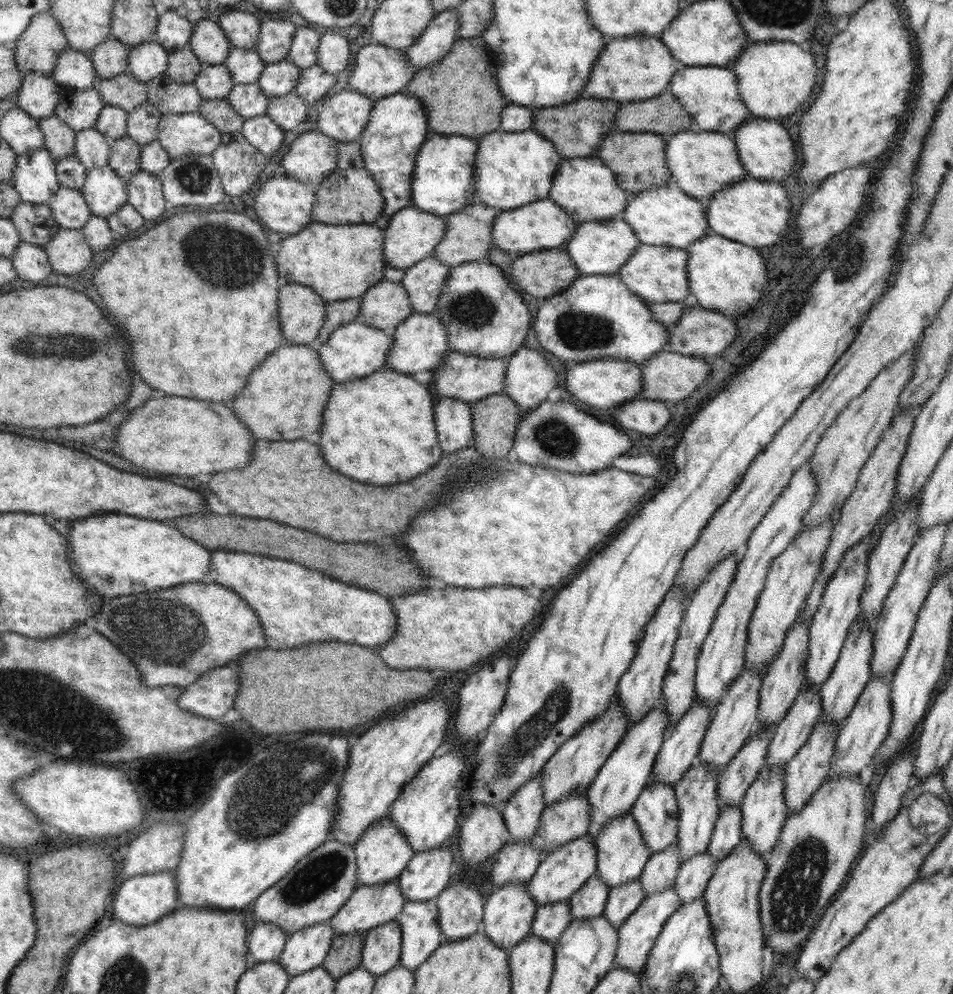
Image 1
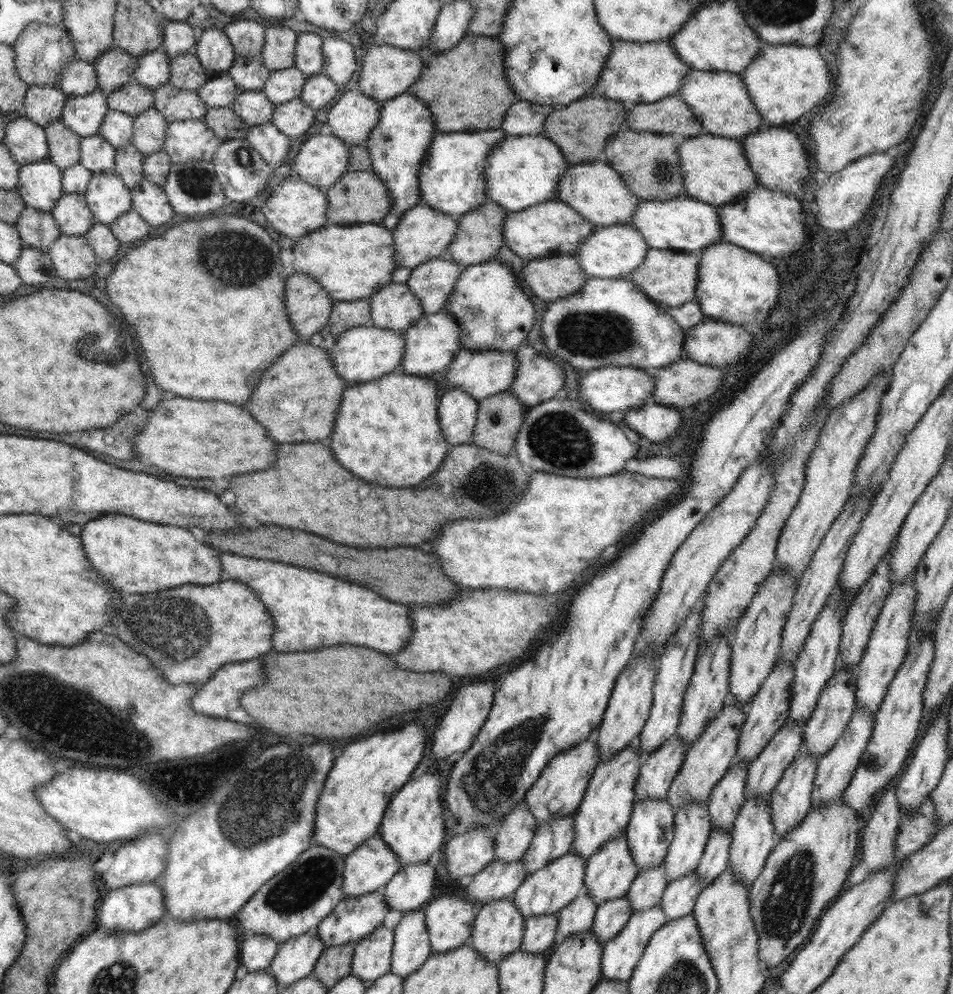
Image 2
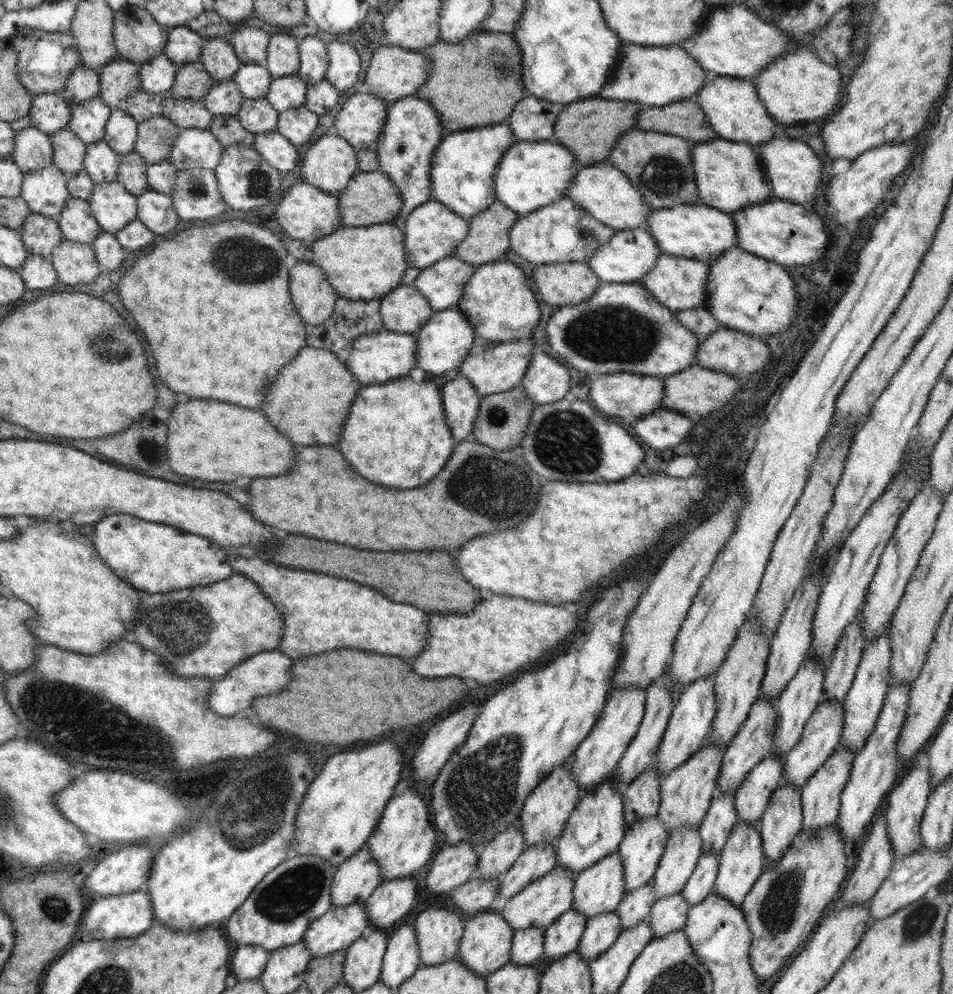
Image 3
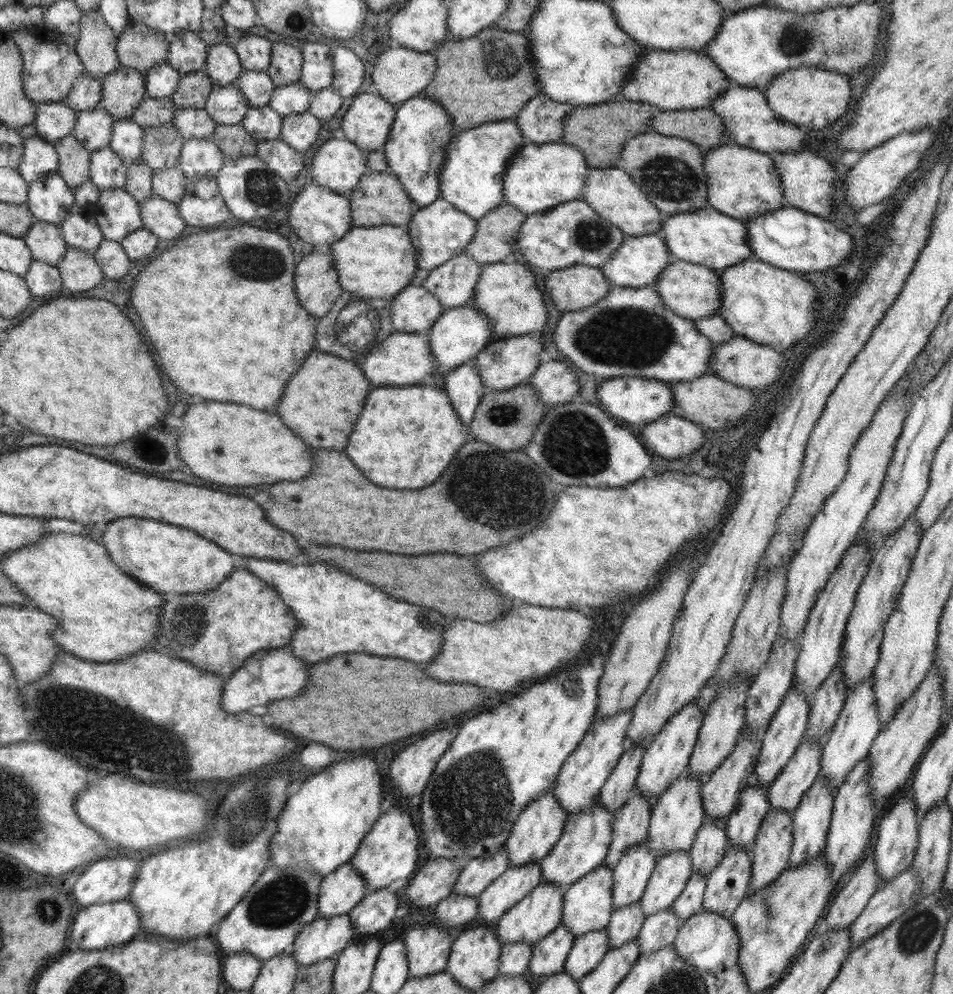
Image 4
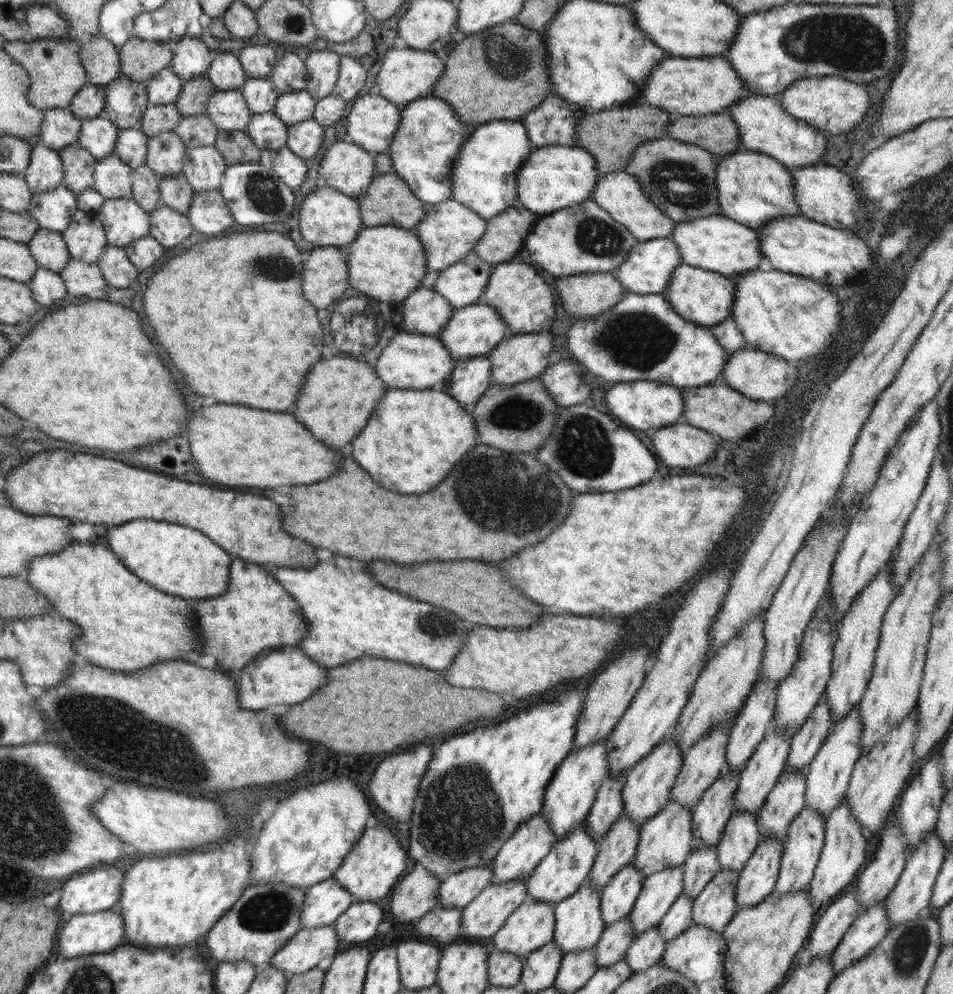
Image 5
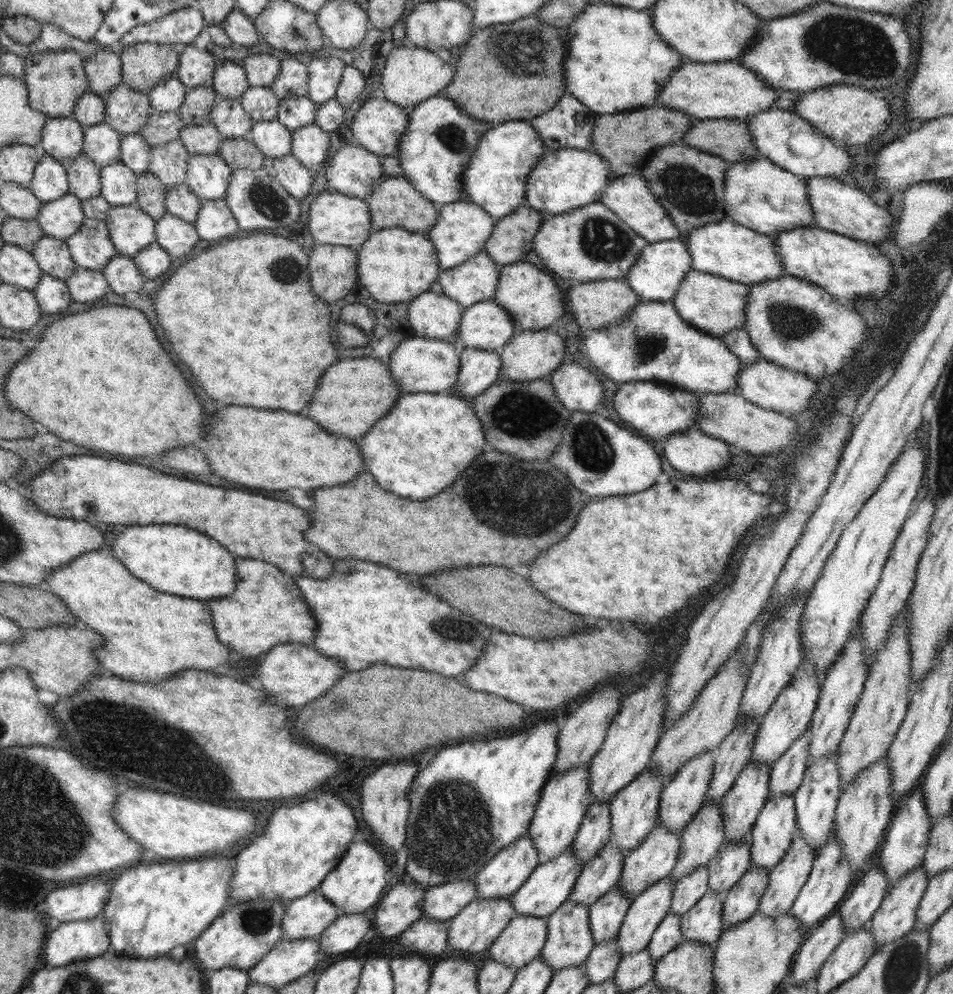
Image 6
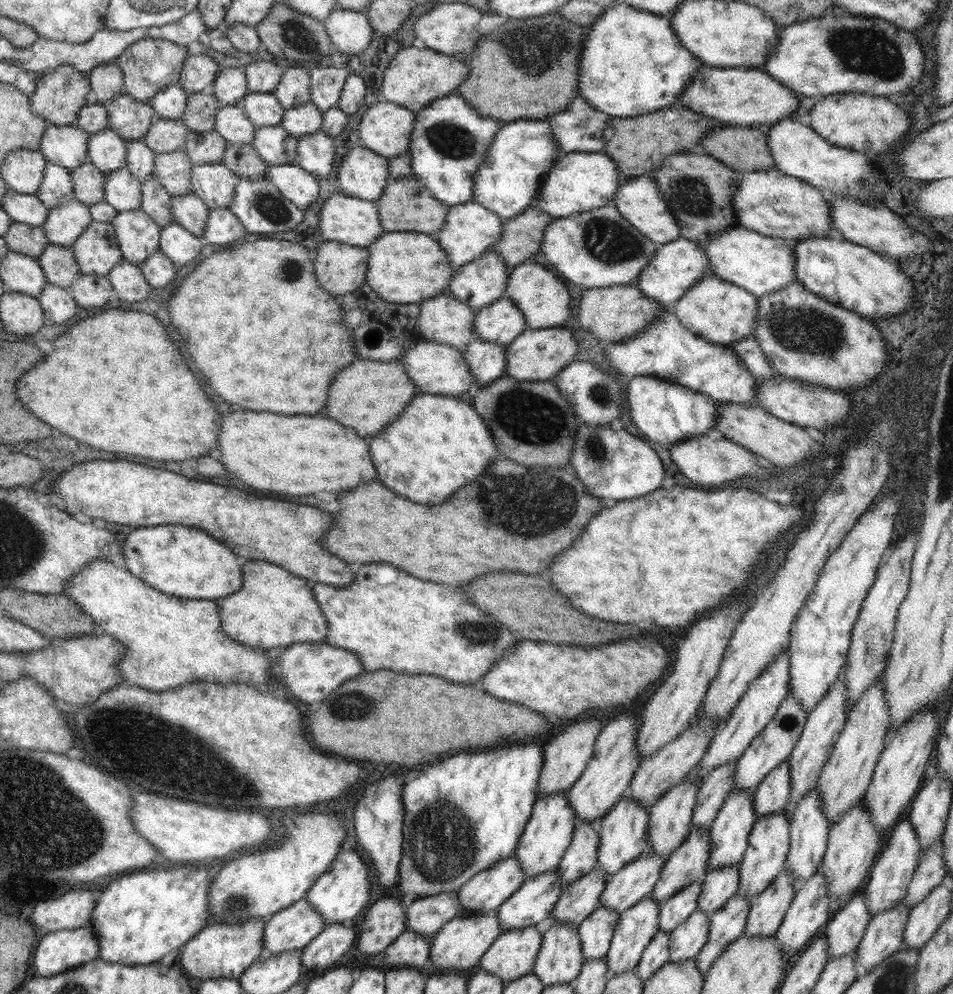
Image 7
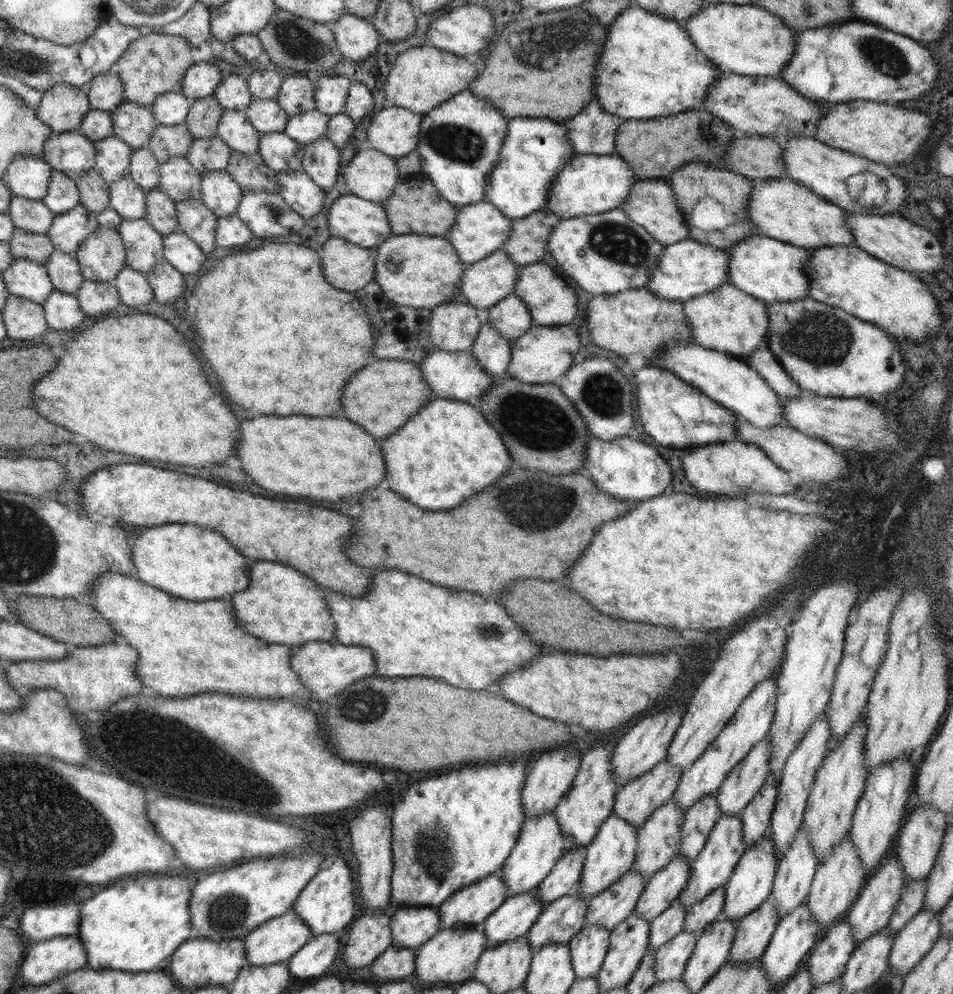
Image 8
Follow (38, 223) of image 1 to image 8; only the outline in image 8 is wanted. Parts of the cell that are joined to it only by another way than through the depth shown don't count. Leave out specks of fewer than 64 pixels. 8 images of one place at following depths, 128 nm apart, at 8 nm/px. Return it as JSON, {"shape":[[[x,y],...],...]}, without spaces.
{"shape":[[[54,249],[43,265],[47,268],[54,289],[77,296],[84,278],[81,275],[80,263],[74,254]]]}

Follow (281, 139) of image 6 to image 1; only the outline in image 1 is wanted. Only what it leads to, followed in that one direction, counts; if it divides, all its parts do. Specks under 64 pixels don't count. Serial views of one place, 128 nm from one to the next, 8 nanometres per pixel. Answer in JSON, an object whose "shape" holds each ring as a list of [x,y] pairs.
{"shape":[[[258,83],[235,84],[227,96],[232,109],[243,119],[266,115],[269,96],[266,96]]]}

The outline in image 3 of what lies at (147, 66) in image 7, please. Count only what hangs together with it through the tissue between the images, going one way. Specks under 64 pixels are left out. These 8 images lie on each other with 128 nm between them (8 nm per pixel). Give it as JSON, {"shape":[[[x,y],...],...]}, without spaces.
{"shape":[[[127,2],[114,13],[113,39],[119,56],[143,65],[164,53],[167,28],[158,24],[147,10]]]}

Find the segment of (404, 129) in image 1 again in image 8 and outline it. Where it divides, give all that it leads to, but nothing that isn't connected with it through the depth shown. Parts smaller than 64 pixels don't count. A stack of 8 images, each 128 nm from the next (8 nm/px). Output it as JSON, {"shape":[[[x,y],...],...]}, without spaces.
{"shape":[[[466,89],[421,116],[416,150],[422,170],[427,180],[456,208],[485,198],[488,175],[500,158],[508,130],[508,119],[498,111],[493,104]]]}

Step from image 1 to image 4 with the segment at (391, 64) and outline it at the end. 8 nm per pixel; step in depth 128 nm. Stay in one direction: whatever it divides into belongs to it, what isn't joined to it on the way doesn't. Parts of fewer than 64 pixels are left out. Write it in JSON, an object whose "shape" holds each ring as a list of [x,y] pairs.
{"shape":[[[390,44],[390,48],[384,50],[375,60],[371,74],[373,80],[372,91],[397,107],[413,96],[421,96],[424,88],[432,82],[436,69],[437,60],[435,59],[434,52],[418,52],[406,47]]]}

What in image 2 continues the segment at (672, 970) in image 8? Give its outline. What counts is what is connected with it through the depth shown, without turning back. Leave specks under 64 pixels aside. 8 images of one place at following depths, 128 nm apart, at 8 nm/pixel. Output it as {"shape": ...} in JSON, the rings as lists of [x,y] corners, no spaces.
{"shape":[[[770,796],[758,799],[745,798],[744,805],[738,812],[738,817],[731,829],[732,844],[730,844],[729,868],[737,878],[750,888],[756,877],[762,872],[768,856],[780,843],[781,837],[774,832],[772,817],[770,817]]]}

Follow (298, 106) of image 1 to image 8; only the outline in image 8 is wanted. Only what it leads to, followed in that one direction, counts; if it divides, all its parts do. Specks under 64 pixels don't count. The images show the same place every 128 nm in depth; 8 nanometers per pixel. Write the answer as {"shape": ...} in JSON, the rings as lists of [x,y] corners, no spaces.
{"shape":[[[326,136],[303,146],[302,170],[326,192],[336,184],[340,172],[340,151]]]}

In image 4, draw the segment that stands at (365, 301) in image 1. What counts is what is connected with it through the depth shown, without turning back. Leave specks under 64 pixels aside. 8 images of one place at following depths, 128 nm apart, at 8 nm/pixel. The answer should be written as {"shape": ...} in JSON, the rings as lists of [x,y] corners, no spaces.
{"shape":[[[408,285],[390,304],[392,328],[395,332],[428,335],[440,315],[442,306],[424,287]]]}

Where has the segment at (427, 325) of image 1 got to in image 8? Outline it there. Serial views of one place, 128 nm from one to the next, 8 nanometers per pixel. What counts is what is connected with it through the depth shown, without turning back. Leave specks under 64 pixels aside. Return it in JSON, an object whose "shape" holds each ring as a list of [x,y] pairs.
{"shape":[[[514,292],[506,295],[488,310],[488,321],[498,330],[498,334],[510,342],[526,335],[534,325],[528,308]]]}

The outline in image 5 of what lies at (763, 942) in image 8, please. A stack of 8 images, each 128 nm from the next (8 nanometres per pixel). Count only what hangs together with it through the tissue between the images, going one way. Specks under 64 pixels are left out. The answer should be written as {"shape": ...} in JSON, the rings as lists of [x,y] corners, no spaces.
{"shape":[[[804,806],[800,815],[794,818],[784,838],[784,854],[779,868],[779,875],[774,885],[775,894],[786,894],[795,890],[802,890],[813,879],[814,871],[819,861],[820,854],[825,847],[826,819],[822,819],[820,813]]]}

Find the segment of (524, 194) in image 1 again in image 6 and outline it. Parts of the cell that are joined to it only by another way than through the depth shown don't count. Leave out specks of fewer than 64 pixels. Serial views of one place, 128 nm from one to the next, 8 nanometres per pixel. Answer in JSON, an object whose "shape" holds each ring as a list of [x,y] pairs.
{"shape":[[[575,148],[546,150],[542,160],[529,174],[525,185],[525,204],[547,216],[560,215],[592,202],[599,202],[612,178],[607,162],[593,150]]]}

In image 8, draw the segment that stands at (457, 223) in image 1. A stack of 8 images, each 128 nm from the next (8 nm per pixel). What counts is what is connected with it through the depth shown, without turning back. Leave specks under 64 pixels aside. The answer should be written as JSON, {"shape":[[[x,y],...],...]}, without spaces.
{"shape":[[[544,208],[521,218],[511,219],[512,232],[503,249],[518,267],[541,262],[549,252],[552,229],[561,218]]]}

